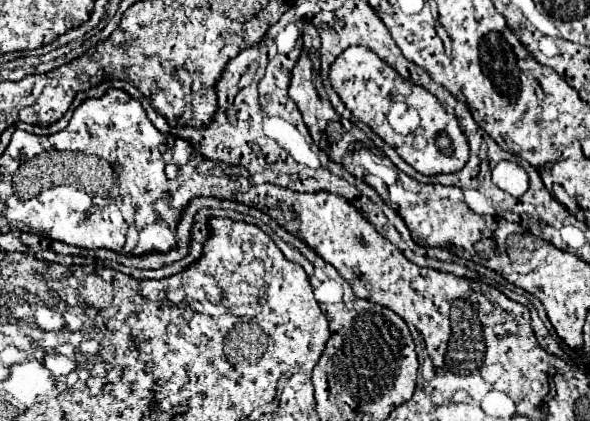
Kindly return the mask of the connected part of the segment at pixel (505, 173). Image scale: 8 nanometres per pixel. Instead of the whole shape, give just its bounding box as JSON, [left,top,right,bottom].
[492,160,529,196]

